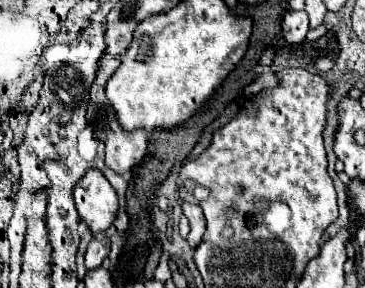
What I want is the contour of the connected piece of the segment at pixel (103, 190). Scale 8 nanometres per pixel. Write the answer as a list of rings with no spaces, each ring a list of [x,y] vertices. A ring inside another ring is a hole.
[[[96,168],[88,170],[74,188],[74,202],[80,218],[92,234],[106,232],[118,214],[118,194],[104,174]]]

